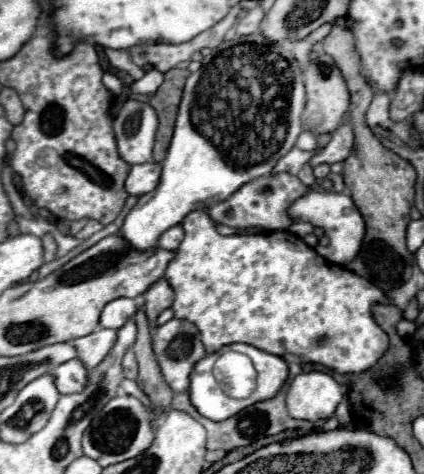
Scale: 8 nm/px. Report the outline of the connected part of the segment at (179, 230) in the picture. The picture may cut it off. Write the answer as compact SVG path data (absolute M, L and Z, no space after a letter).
M177 224L177 226L169 228L169 230L159 238L157 246L159 246L159 248L165 248L165 250L177 250L179 244L181 244L181 240L183 240L183 234L185 234L185 232L183 232L183 226Z

